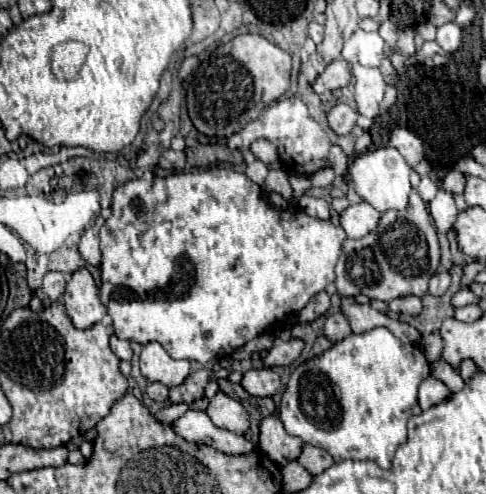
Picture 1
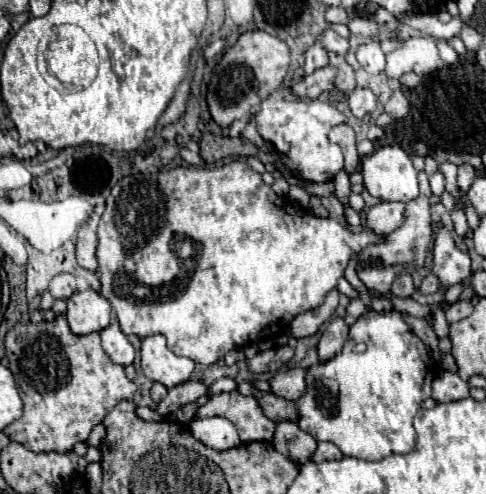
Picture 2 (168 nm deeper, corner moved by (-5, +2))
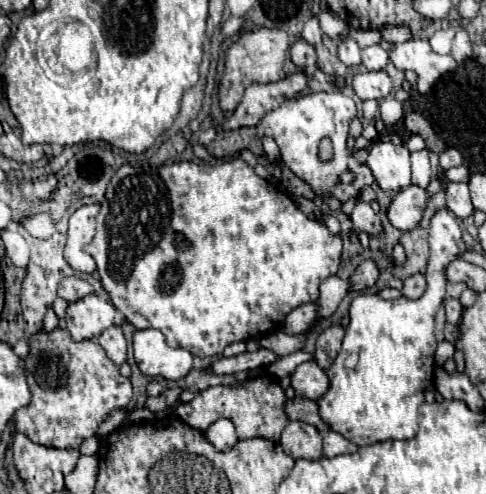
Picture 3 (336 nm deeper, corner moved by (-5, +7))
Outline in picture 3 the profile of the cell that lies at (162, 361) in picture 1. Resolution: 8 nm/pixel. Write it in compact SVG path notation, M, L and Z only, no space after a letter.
M144 329L132 337L134 359L144 375L178 381L192 369L192 353L166 345L162 331Z

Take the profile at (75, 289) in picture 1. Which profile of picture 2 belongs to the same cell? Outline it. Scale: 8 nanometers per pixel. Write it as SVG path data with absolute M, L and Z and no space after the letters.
M92 288L76 292L72 298L68 298L66 320L70 324L70 330L78 336L104 330L110 324L110 318L112 318L110 302Z

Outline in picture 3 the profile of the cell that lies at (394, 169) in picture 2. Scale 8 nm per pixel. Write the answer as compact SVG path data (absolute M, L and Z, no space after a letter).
M376 141L368 149L366 165L384 191L400 191L410 185L410 151L392 141Z

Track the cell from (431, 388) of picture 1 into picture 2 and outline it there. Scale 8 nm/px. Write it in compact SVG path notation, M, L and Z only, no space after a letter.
M442 372L432 382L432 398L436 402L454 402L454 400L464 400L468 396L470 396L468 384L458 374Z

